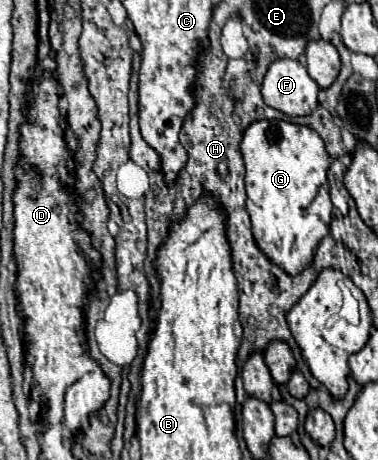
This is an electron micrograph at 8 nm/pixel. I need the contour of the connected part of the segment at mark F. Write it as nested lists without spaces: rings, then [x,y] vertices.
[[[279,59],[269,67],[261,83],[261,95],[265,105],[289,117],[309,115],[319,105],[319,85],[299,61],[291,59]]]

